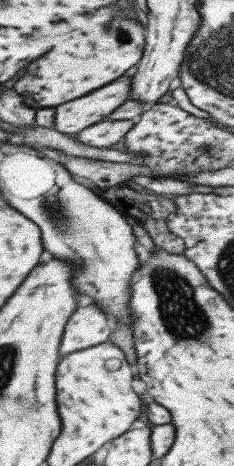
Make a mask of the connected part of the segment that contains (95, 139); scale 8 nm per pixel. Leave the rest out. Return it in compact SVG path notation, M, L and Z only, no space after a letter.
M104 120L100 124L88 126L76 134L76 140L94 148L110 148L116 142L122 142L126 132L134 124L130 120Z

